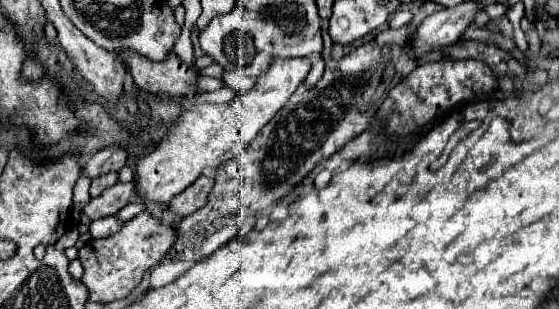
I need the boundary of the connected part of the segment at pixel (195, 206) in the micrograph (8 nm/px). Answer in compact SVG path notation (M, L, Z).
M207 176L197 178L191 186L187 186L177 198L169 202L169 210L177 216L189 216L191 212L199 210L207 202L207 194L213 188L213 180Z

